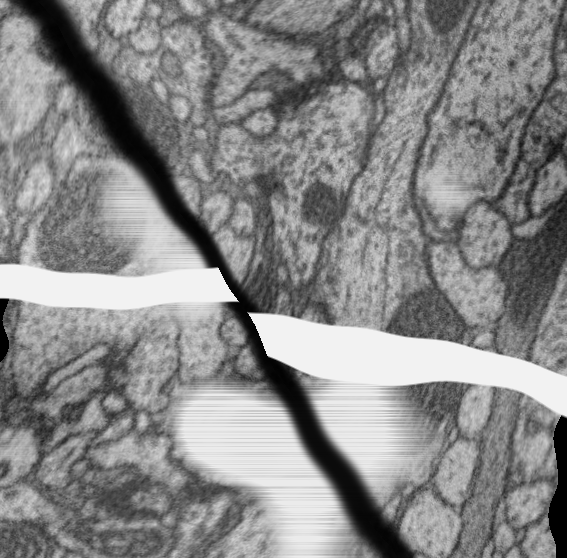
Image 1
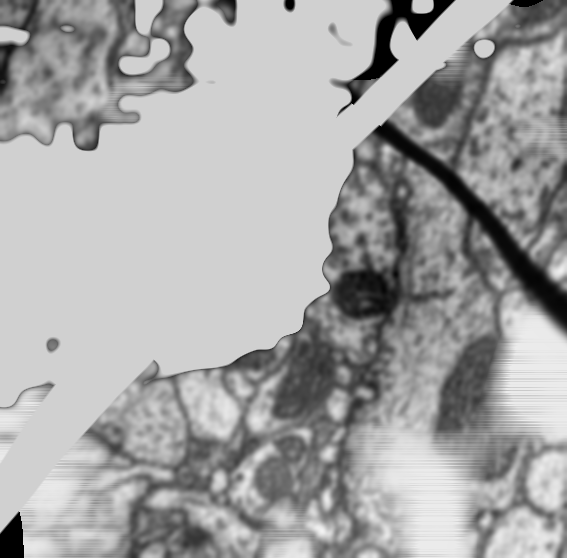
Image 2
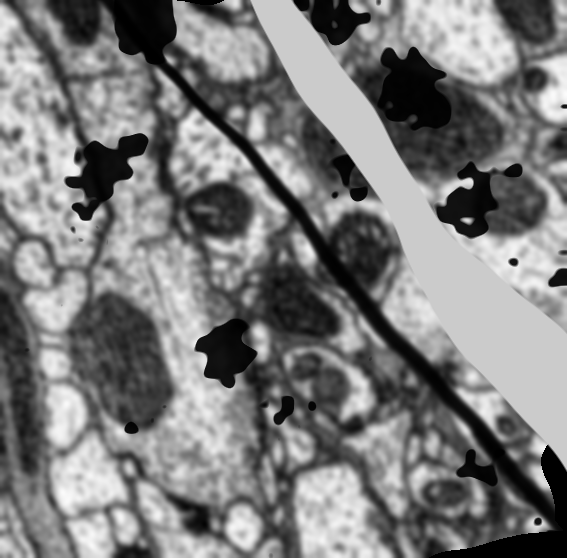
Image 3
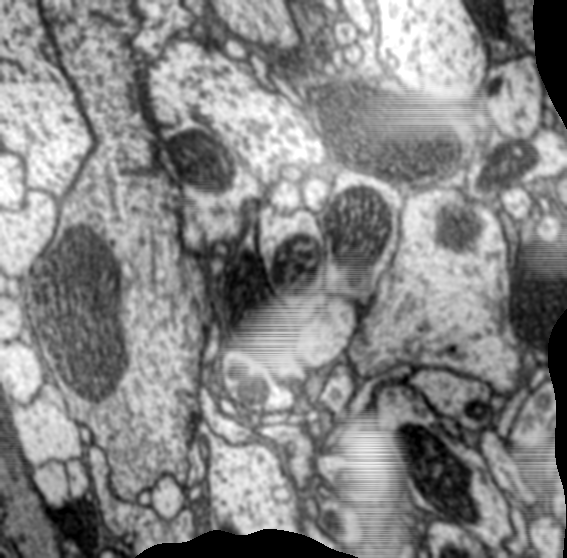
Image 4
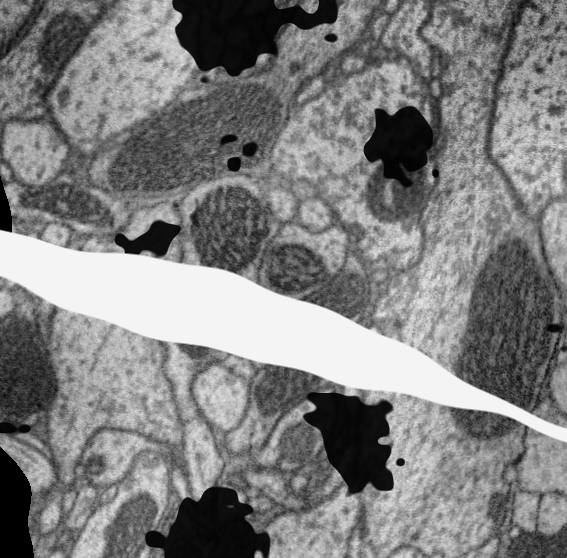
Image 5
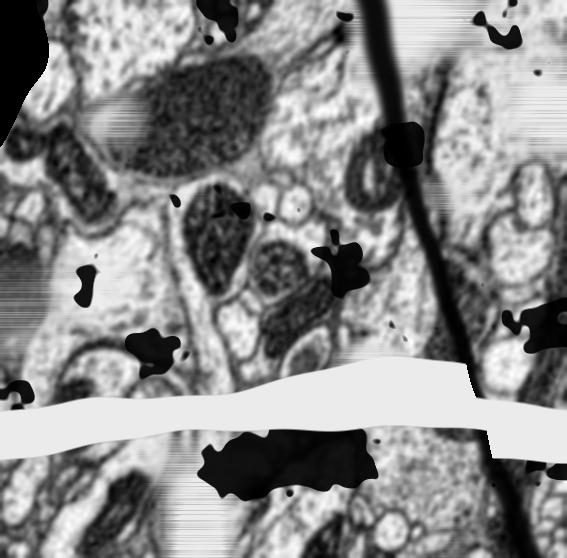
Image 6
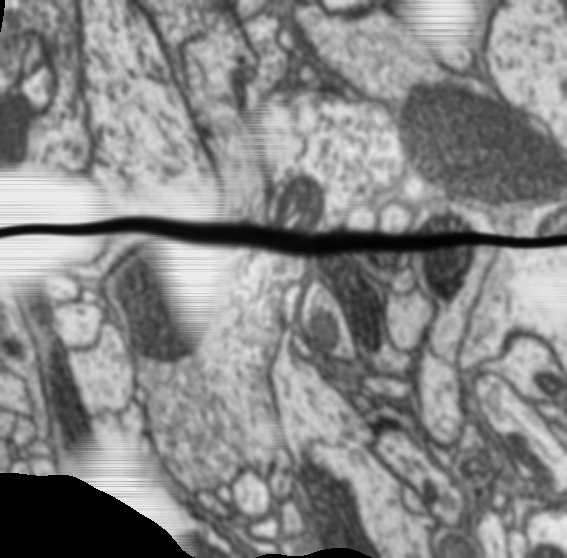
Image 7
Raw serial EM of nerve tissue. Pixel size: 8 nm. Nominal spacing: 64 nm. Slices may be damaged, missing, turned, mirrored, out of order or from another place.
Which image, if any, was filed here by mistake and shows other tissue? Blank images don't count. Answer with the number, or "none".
none

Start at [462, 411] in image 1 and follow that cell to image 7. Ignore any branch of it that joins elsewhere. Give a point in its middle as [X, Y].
[61, 288]

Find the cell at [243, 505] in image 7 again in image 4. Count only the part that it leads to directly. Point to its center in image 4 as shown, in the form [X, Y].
[167, 499]

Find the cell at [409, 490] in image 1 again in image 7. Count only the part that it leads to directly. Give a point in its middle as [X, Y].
[104, 376]

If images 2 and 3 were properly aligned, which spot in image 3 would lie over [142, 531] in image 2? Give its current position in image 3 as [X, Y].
[454, 431]

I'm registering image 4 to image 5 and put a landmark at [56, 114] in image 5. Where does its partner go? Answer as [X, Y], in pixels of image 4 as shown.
[489, 61]

